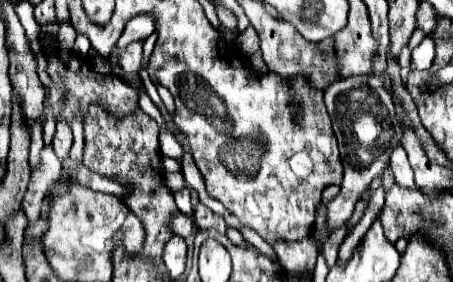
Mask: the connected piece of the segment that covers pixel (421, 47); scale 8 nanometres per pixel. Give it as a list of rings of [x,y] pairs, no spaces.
[[[425,35],[425,39],[411,51],[411,69],[429,69],[431,63],[433,63],[433,57],[435,57],[435,43],[429,35]]]

